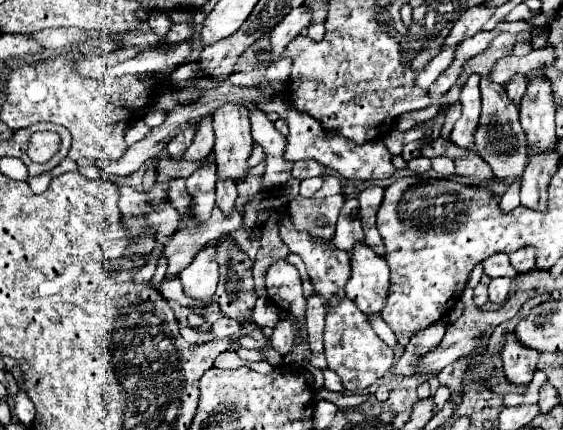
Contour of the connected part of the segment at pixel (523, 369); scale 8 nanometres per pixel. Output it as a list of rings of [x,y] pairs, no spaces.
[[[510,332],[506,336],[506,340],[502,342],[502,350],[500,350],[502,362],[504,362],[504,372],[506,378],[512,384],[520,384],[526,386],[530,384],[534,370],[536,370],[536,362],[538,362],[538,352],[524,346],[514,332]]]

